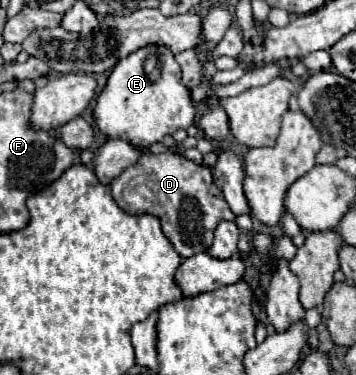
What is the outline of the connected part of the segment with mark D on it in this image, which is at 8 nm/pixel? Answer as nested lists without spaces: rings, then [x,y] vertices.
[[[144,153],[138,163],[128,167],[110,185],[116,205],[130,215],[154,215],[162,223],[162,231],[182,257],[208,251],[214,229],[220,221],[234,221],[234,213],[224,199],[210,193],[210,167],[188,161],[180,153]]]

